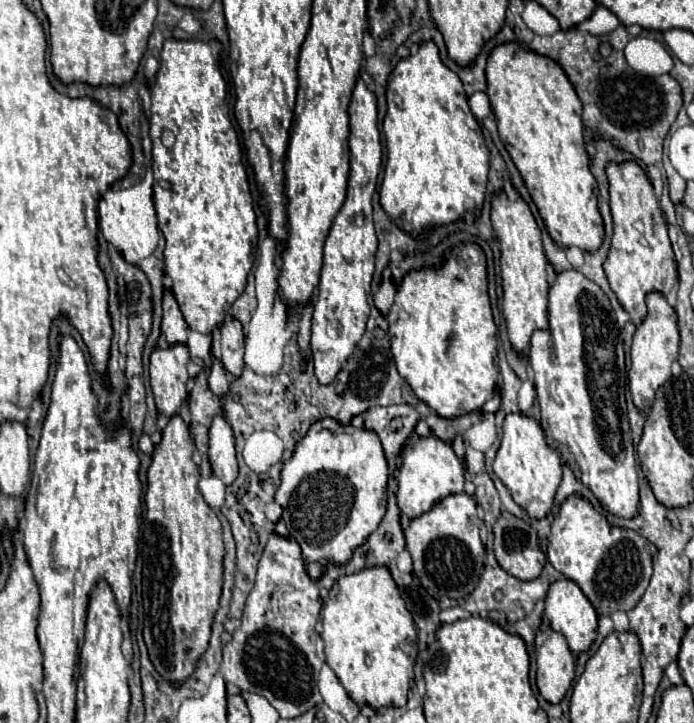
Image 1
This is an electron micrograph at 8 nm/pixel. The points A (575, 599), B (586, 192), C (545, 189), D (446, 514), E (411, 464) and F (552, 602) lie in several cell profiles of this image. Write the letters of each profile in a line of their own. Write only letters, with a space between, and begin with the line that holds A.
A F
B C
D
E

